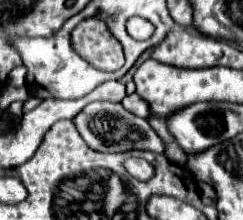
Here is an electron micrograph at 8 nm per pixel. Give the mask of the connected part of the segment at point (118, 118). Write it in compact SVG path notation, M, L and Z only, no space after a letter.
M98 100L90 102L76 114L72 120L84 142L100 152L130 152L130 150L150 150L150 152L160 152L166 154L164 140L156 134L156 130L150 128L150 124L144 118L134 116L132 112L124 110L120 102L108 102L108 100Z

